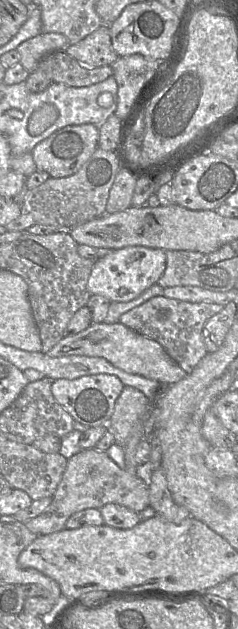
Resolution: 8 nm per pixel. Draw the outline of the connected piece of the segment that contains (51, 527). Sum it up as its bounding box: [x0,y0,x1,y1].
[26,448,150,536]

